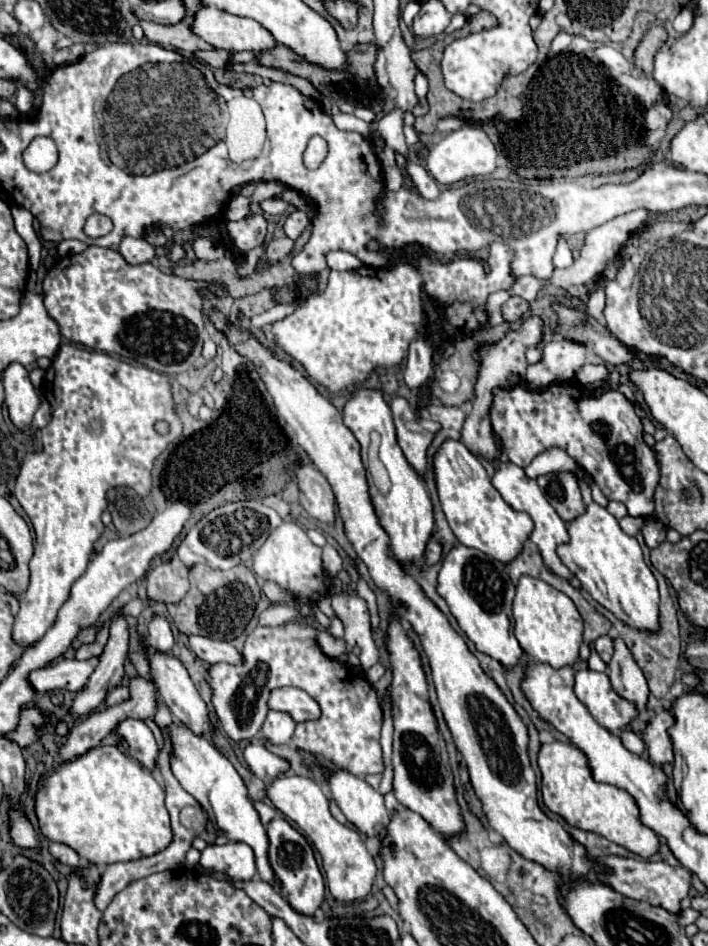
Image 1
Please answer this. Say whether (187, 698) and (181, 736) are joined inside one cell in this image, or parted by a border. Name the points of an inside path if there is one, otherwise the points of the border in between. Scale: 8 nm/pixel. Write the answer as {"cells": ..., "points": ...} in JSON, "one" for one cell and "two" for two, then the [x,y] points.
{"cells":"two","points":[[176,722],[183,723],[190,731],[211,740]]}

